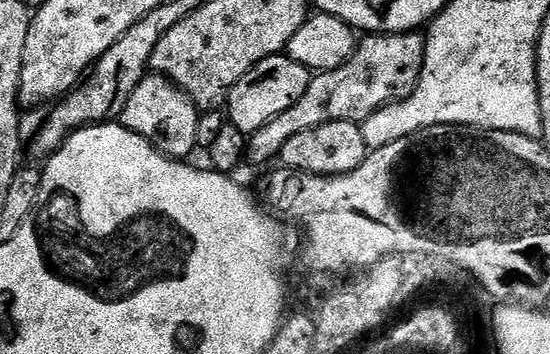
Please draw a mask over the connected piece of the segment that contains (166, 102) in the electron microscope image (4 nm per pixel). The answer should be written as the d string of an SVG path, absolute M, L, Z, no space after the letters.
M145 75L144 80L130 94L122 114L118 118L134 134L146 138L163 156L183 161L197 151L198 118L200 112L184 91L165 76Z

